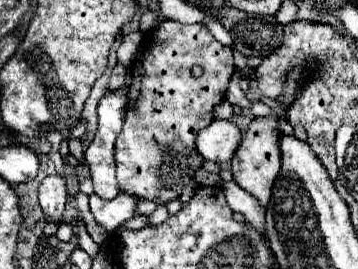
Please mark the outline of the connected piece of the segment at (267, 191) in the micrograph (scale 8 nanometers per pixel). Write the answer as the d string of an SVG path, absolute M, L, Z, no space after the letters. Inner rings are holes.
M257 117L251 121L247 133L243 135L239 149L235 151L235 157L231 159L231 173L233 181L251 193L261 207L267 207L267 201L271 197L271 187L281 169L281 151L279 151L279 123L277 117Z

